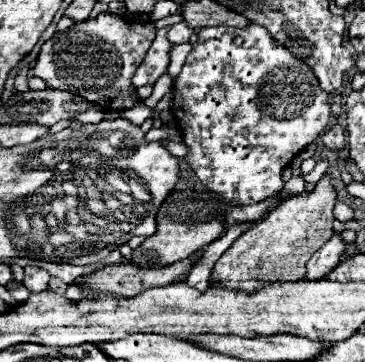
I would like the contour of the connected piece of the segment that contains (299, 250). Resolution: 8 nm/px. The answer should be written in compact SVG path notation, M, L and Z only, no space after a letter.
M328 173L316 183L312 191L290 195L282 199L266 217L252 223L218 259L210 275L212 283L222 283L224 289L232 291L256 291L258 285L250 281L298 281L304 279L308 259L334 235L334 203L336 189Z

